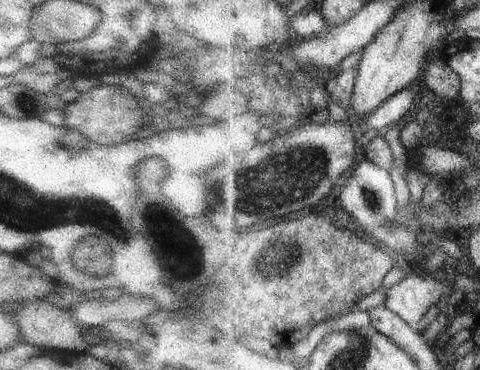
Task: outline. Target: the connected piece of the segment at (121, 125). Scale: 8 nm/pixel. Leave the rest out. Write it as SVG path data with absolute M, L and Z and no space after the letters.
M118 84L96 85L94 88L80 93L63 108L65 125L80 131L88 140L103 147L109 147L132 138L143 128L141 100L132 96L125 87Z

